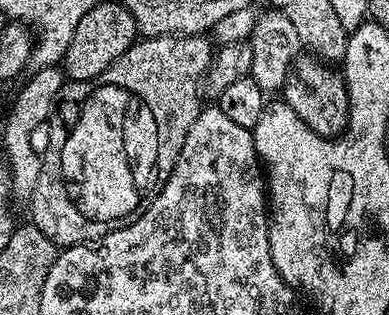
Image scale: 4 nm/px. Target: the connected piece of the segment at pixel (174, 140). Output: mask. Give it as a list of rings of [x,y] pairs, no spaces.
[[[181,35],[143,38],[134,42],[131,48],[123,56],[119,56],[111,68],[105,69],[97,79],[66,81],[61,89],[60,99],[80,104],[94,92],[97,85],[125,87],[133,95],[139,96],[155,118],[158,143],[161,147],[161,157],[157,163],[158,175],[167,176],[173,170],[187,132],[203,109],[201,85],[212,62],[212,55],[213,46],[208,37],[197,42],[197,35],[193,35],[193,46],[189,46],[189,42],[181,42]]]

